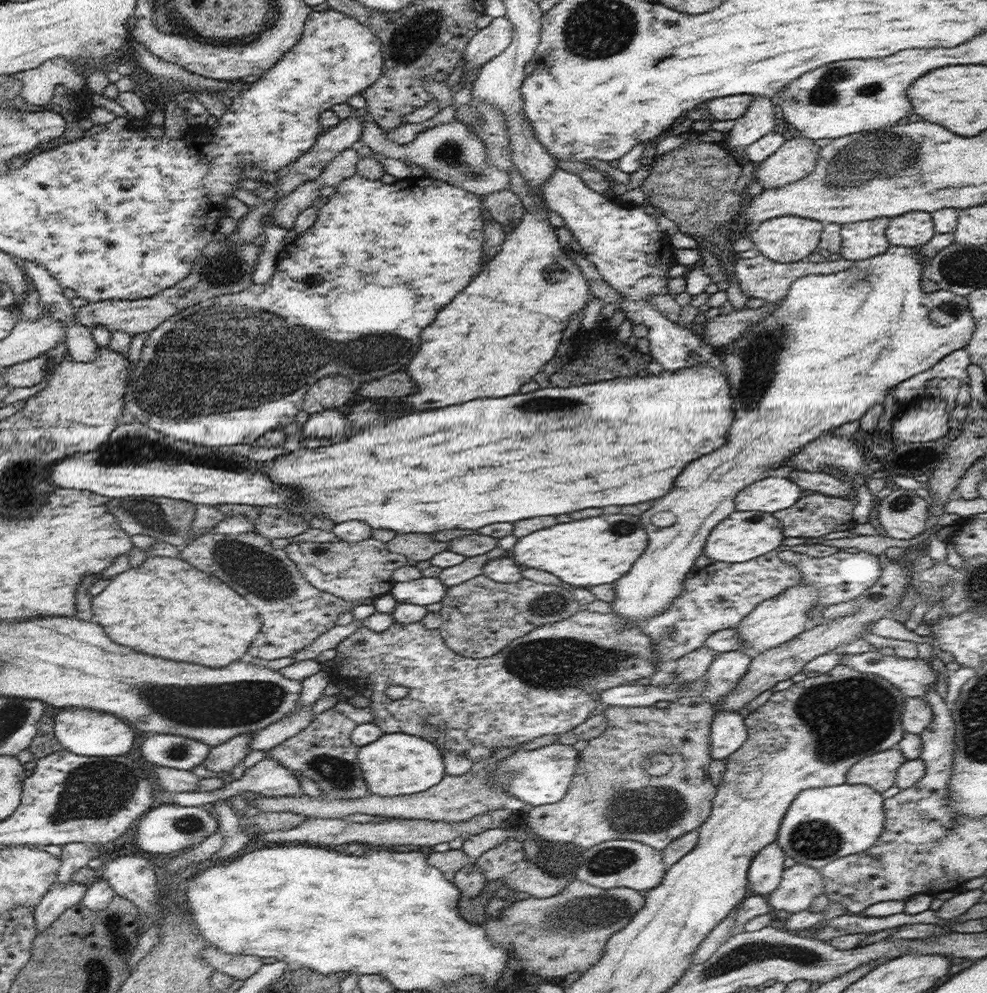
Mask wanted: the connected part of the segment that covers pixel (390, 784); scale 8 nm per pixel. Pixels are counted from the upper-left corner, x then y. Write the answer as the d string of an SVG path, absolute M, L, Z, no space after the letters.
M398 731L384 734L376 742L359 747L357 761L370 792L380 796L416 794L438 784L446 774L445 764L441 749L430 742L421 736Z

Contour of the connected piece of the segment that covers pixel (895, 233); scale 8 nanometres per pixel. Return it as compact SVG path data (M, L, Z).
M912 211L891 217L886 238L892 246L921 247L936 234L931 213Z

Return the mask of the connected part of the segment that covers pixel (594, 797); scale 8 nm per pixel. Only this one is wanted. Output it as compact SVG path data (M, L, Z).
M700 694L680 696L675 701L671 701L666 709L652 706L609 706L603 712L607 725L602 734L591 738L588 745L580 751L579 761L576 765L575 776L569 784L567 793L560 802L534 806L530 810L528 824L534 832L538 832L542 838L552 840L552 842L572 842L582 848L592 848L601 842L609 840L634 840L643 842L651 846L654 850L663 851L675 838L684 836L692 830L704 824L712 810L713 798L716 796L717 786L709 777L709 766L713 761L711 757L711 722L713 721L715 710L712 705Z

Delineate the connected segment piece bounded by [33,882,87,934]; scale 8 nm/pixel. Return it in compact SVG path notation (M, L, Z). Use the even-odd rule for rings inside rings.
M58 882L52 884L33 912L36 934L42 934L44 930L48 930L62 913L79 904L86 895L86 890L84 884L60 884Z

